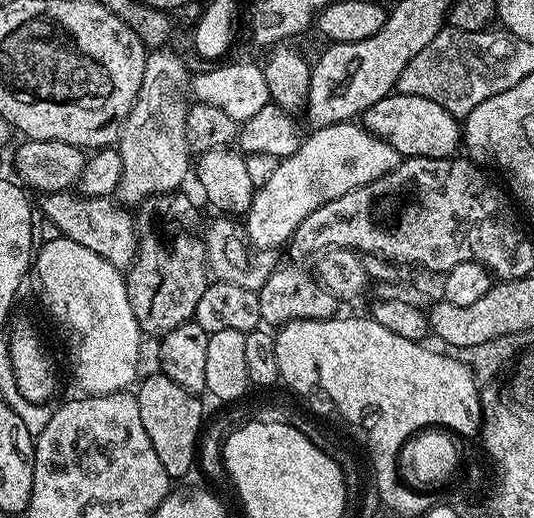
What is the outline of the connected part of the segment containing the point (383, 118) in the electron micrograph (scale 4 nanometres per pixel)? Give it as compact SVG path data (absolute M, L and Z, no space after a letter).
M393 91L391 96L374 102L374 106L365 110L362 123L368 131L382 138L382 142L394 146L401 158L421 156L431 160L447 160L457 155L462 144L461 121L438 106L438 102L430 102L430 98L418 98L414 94Z

